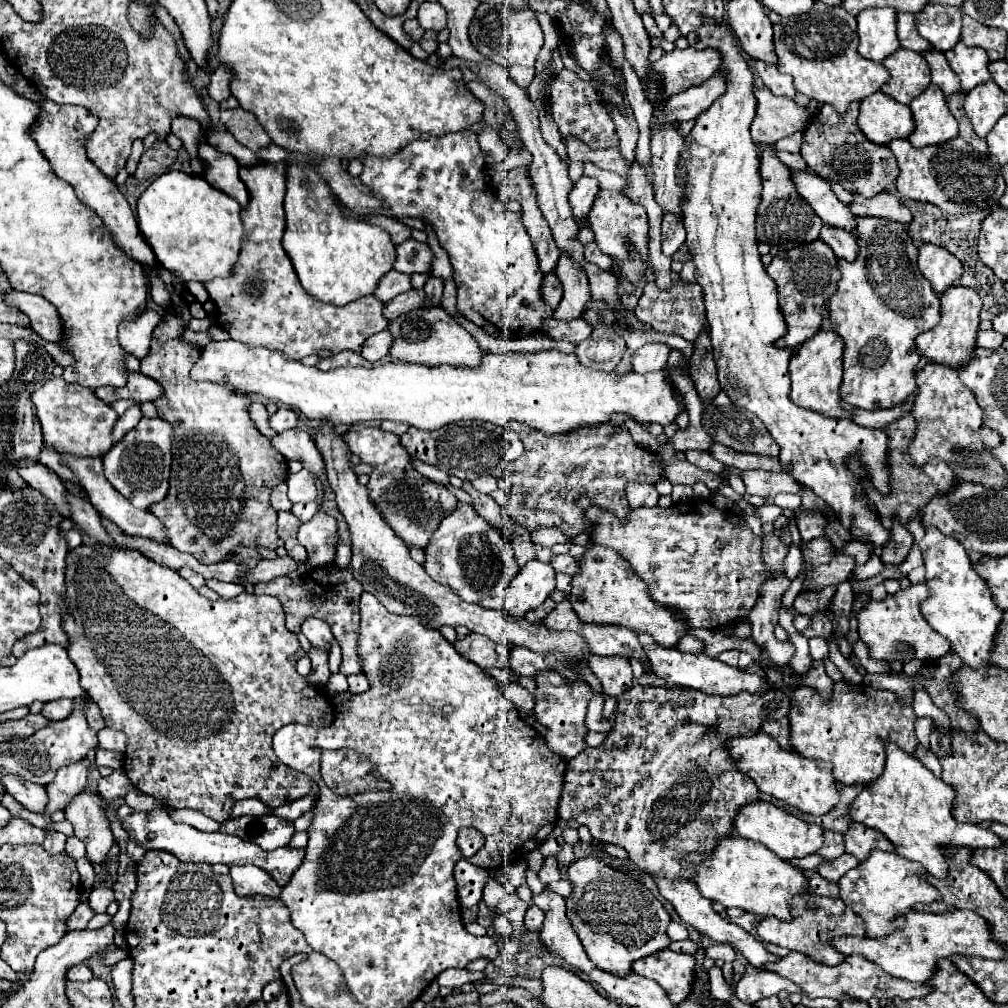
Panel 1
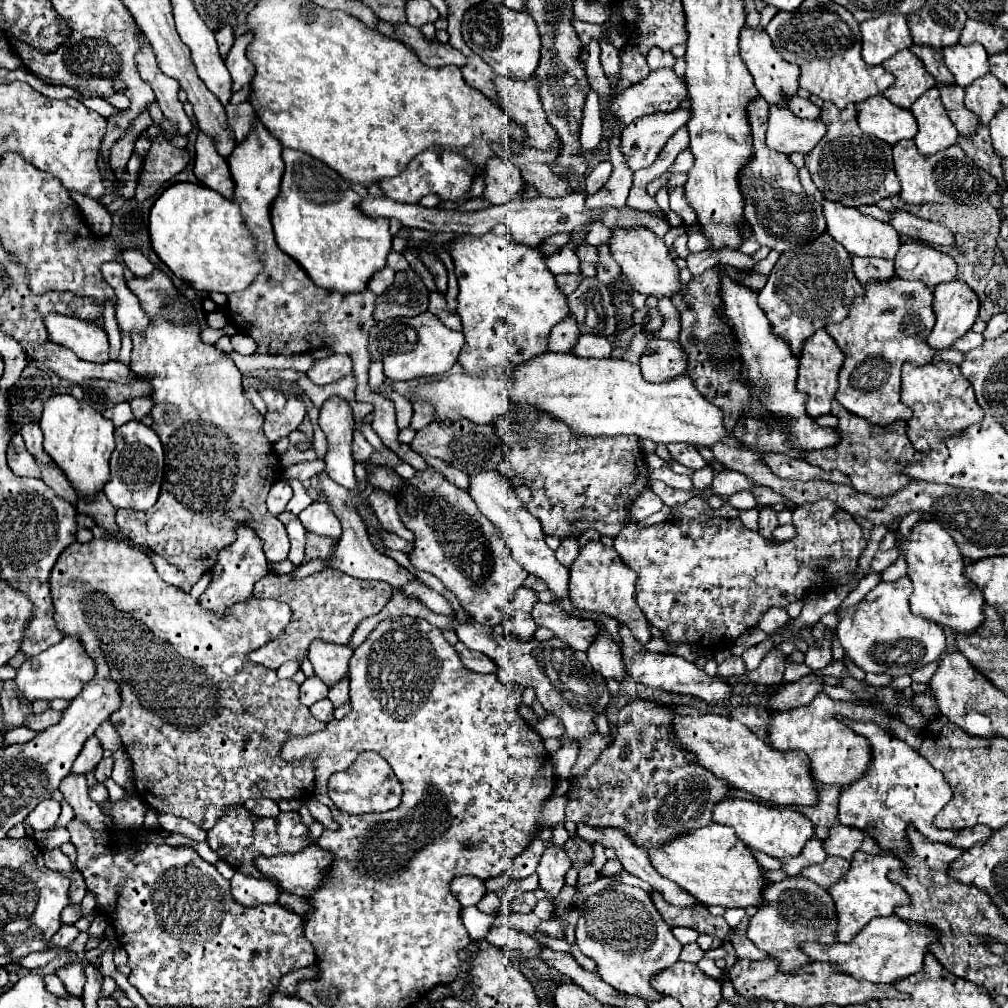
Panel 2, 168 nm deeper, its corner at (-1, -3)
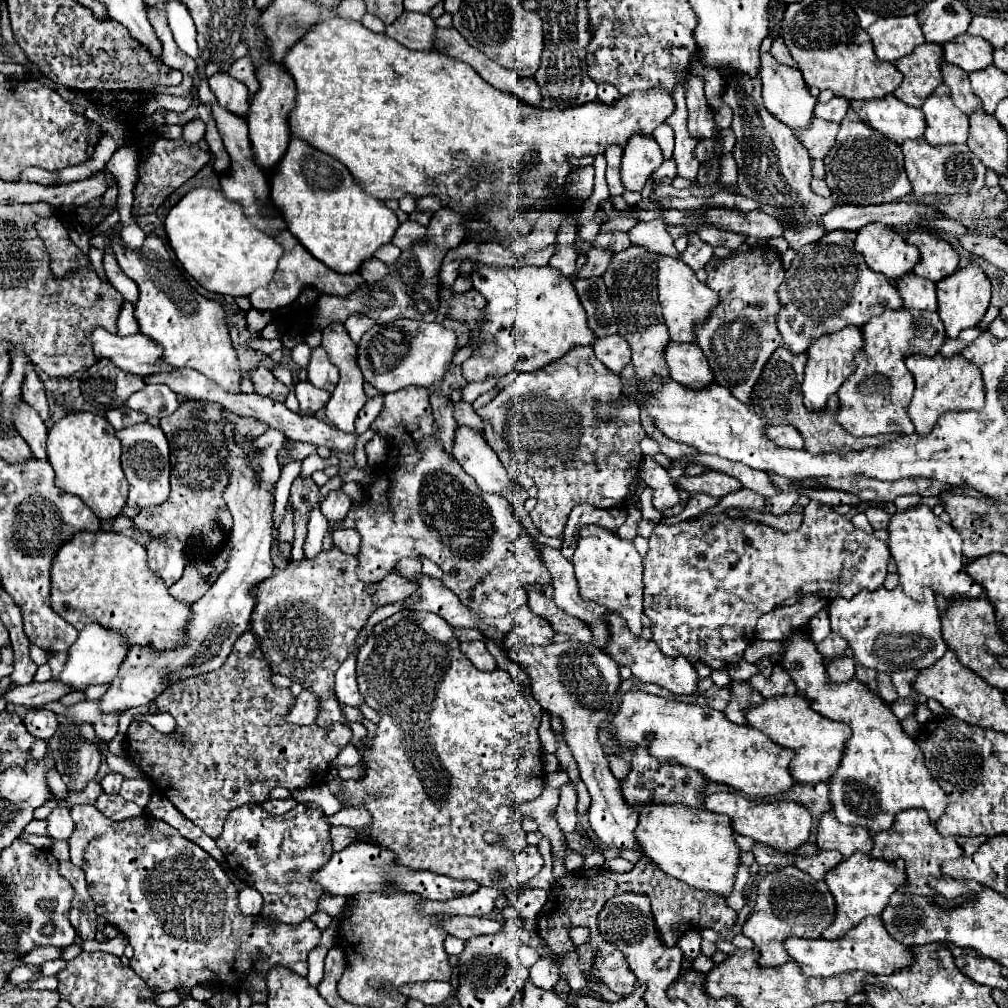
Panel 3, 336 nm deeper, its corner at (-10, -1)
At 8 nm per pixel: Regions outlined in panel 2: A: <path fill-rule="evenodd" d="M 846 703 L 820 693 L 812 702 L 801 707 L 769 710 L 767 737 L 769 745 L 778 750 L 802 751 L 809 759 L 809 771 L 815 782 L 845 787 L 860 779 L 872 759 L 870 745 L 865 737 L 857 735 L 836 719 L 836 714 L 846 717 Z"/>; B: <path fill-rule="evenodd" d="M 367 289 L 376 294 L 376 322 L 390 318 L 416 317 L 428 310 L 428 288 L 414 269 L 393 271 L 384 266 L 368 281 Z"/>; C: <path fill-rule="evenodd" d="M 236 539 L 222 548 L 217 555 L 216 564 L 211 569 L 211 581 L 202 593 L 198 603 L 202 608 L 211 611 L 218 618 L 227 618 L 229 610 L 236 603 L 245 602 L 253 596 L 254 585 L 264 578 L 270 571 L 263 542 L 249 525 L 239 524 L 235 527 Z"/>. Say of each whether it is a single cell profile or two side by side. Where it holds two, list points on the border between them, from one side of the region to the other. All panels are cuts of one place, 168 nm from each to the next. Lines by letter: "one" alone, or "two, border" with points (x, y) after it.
A: one
B: two, border (395, 272), (391, 284), (377, 296)
C: one

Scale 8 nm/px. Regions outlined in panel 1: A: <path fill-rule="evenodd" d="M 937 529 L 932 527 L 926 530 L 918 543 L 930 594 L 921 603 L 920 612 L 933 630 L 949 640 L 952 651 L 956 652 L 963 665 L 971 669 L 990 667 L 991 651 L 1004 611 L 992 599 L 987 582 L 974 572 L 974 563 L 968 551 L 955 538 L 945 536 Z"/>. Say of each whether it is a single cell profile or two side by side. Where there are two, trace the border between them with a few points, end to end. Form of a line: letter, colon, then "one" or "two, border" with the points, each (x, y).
A: one

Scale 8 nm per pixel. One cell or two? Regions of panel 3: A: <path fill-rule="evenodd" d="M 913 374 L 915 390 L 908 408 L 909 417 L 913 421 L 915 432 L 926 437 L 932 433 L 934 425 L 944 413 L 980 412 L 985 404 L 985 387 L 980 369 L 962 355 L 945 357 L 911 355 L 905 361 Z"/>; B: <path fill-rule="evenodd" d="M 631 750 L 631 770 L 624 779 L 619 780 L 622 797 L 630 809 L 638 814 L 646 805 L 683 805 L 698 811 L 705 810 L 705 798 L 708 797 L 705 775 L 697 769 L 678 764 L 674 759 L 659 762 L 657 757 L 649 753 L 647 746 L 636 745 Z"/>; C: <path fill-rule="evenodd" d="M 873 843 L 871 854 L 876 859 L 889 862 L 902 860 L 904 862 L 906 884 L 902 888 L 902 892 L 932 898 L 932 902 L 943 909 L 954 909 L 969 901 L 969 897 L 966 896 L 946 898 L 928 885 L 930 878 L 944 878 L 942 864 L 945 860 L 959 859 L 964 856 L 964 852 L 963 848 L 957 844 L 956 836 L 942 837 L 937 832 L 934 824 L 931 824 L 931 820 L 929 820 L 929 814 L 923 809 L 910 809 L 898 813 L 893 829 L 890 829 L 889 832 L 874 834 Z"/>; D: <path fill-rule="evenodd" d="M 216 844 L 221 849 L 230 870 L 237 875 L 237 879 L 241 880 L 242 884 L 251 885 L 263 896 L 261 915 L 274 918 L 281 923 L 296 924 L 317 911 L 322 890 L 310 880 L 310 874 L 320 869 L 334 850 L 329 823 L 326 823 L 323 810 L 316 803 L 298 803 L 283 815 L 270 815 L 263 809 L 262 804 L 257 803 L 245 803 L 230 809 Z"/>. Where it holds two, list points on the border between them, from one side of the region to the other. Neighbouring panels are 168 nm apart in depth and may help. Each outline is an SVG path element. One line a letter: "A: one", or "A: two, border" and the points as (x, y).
A: one
B: one
C: one
D: one

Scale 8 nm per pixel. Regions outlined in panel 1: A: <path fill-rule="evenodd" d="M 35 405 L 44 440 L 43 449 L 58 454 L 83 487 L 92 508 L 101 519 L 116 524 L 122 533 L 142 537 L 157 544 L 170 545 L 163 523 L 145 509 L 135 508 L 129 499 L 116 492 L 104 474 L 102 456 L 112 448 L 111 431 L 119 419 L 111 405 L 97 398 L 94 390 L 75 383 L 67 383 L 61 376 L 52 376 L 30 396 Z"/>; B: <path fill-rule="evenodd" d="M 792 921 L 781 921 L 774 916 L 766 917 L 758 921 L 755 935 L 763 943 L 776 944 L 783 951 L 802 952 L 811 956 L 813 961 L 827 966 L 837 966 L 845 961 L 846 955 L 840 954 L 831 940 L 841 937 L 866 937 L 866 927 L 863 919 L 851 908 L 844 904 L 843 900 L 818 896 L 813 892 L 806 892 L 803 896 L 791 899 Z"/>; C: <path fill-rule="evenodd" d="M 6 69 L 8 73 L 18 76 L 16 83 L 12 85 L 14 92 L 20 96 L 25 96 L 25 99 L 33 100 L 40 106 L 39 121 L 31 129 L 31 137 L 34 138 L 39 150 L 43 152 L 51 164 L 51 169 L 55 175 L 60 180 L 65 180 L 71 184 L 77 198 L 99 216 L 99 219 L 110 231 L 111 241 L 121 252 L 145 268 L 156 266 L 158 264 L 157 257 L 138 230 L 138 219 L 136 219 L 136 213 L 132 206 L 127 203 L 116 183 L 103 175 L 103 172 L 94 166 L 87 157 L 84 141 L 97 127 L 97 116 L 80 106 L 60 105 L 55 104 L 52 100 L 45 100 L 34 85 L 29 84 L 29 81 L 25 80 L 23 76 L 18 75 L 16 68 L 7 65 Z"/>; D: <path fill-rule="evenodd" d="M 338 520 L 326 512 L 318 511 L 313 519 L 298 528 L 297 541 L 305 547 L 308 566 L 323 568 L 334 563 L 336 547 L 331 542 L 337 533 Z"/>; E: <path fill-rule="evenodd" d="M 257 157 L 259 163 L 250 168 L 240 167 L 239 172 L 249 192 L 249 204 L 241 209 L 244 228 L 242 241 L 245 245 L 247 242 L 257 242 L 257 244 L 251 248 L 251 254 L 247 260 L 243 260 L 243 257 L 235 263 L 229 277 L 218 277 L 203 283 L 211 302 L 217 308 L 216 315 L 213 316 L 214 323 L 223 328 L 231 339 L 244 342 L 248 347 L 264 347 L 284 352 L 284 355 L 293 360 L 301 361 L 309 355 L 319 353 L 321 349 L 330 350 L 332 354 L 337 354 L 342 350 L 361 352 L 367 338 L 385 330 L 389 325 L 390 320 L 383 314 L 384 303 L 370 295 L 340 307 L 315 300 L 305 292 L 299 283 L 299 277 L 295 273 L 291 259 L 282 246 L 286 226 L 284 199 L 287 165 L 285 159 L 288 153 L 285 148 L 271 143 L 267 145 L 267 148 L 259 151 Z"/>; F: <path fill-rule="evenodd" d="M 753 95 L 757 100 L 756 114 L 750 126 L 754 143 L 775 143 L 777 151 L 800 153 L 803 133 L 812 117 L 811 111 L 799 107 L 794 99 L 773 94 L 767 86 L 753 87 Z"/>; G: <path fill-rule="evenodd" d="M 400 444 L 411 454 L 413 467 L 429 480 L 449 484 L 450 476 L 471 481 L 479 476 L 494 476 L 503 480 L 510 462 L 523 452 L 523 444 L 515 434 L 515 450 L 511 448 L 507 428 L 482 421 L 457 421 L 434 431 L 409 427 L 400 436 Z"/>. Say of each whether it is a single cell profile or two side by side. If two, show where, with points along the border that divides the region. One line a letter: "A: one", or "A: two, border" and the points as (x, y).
A: two, border (44, 443), (49, 443), (59, 451), (71, 452), (82, 456), (101, 457)
B: one
C: one
D: one
E: one
F: two, border (803, 131), (794, 131), (780, 138), (775, 143)
G: two, border (412, 459), (418, 458), (427, 464), (435, 465), (450, 475)

